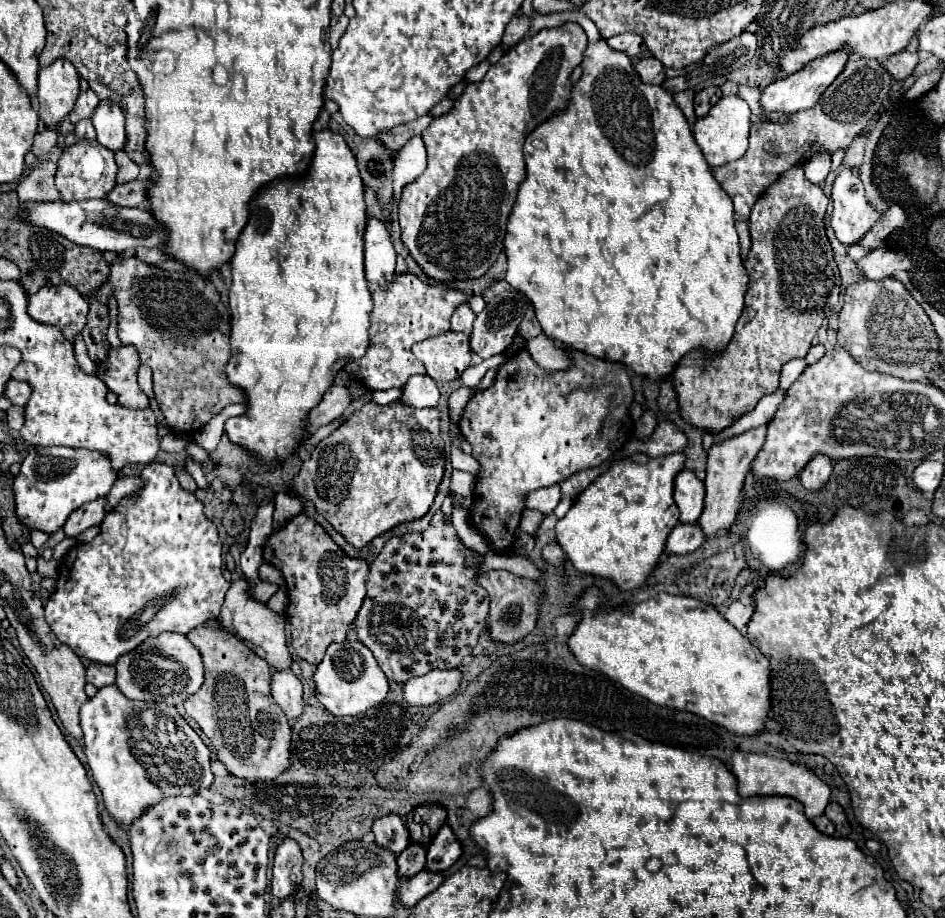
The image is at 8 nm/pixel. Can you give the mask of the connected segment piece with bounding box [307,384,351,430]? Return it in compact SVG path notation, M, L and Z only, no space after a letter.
M337 384L329 386L329 390L323 396L323 400L313 410L309 410L307 426L315 430L319 426L325 426L325 424L333 422L335 418L339 418L343 414L343 410L349 404L351 404L351 396L349 396L345 386L337 386Z

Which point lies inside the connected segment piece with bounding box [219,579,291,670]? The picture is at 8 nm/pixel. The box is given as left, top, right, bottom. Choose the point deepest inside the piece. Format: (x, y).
(251, 620)

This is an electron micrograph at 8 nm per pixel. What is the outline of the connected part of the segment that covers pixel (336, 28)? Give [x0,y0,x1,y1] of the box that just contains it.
[329,14,349,50]

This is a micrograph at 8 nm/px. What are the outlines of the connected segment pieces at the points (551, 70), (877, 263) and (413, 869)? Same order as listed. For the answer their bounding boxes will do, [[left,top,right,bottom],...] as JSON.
[[399,22,587,282],[857,248,914,280],[397,844,425,878]]

